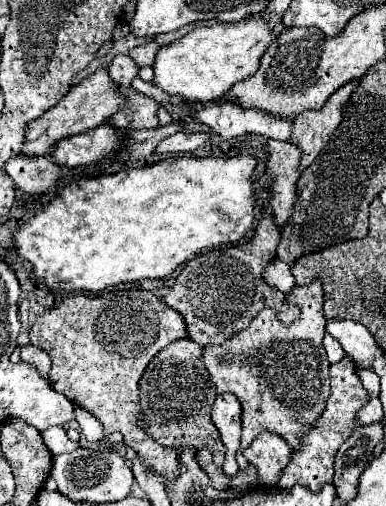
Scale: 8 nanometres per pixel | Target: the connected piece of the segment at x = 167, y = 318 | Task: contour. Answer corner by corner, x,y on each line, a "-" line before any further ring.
116,289
116,295
104,293
104,295
68,295
64,297
56,307
46,311
36,319
36,323
30,329
30,343
34,347
40,347
46,351
52,359
52,371
50,371
50,385
66,395
72,403
88,409
98,421
104,425
104,433
120,431
124,435
124,443
134,447
134,451
146,461
148,467
162,473
166,483
178,477
178,455
174,449
166,449
150,437
150,433
144,431
140,425
140,399
138,399
138,381
158,351
162,351
168,343
186,337
186,325
184,319
178,317
174,309
164,305
162,299
154,297
148,291
142,289

